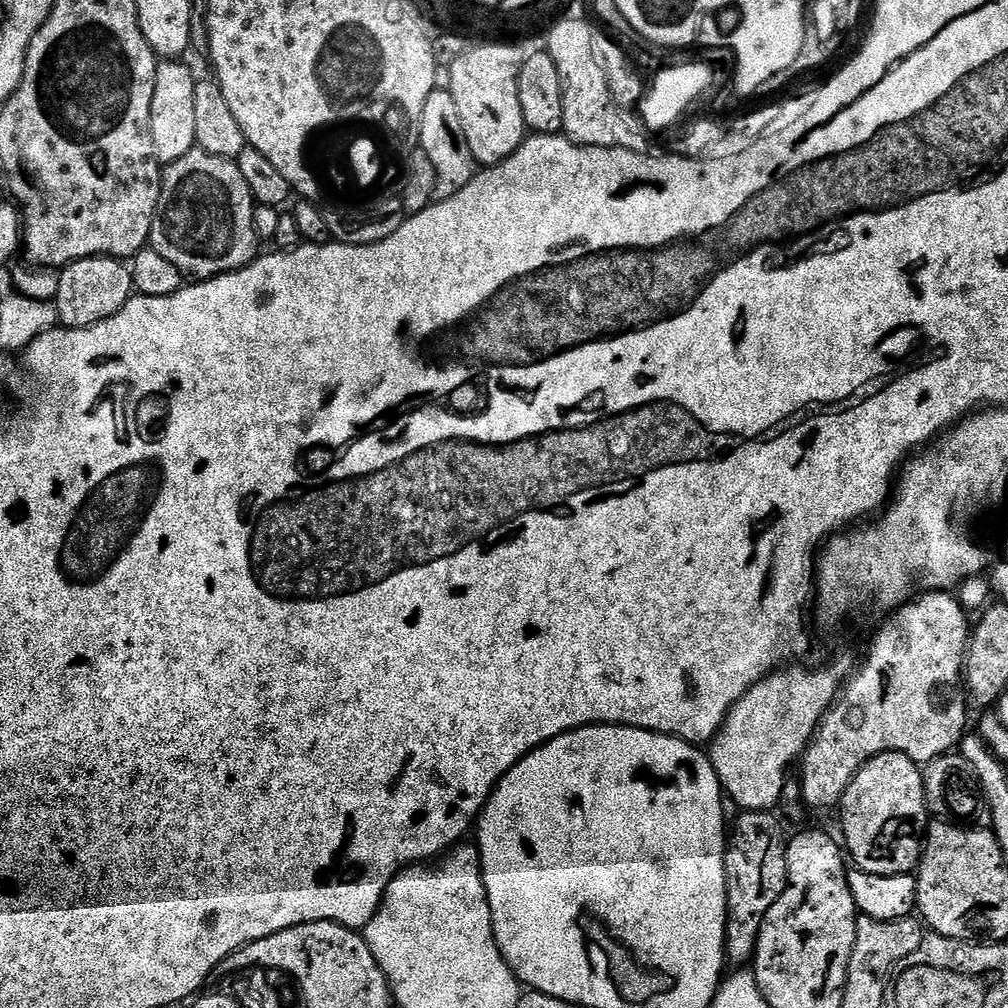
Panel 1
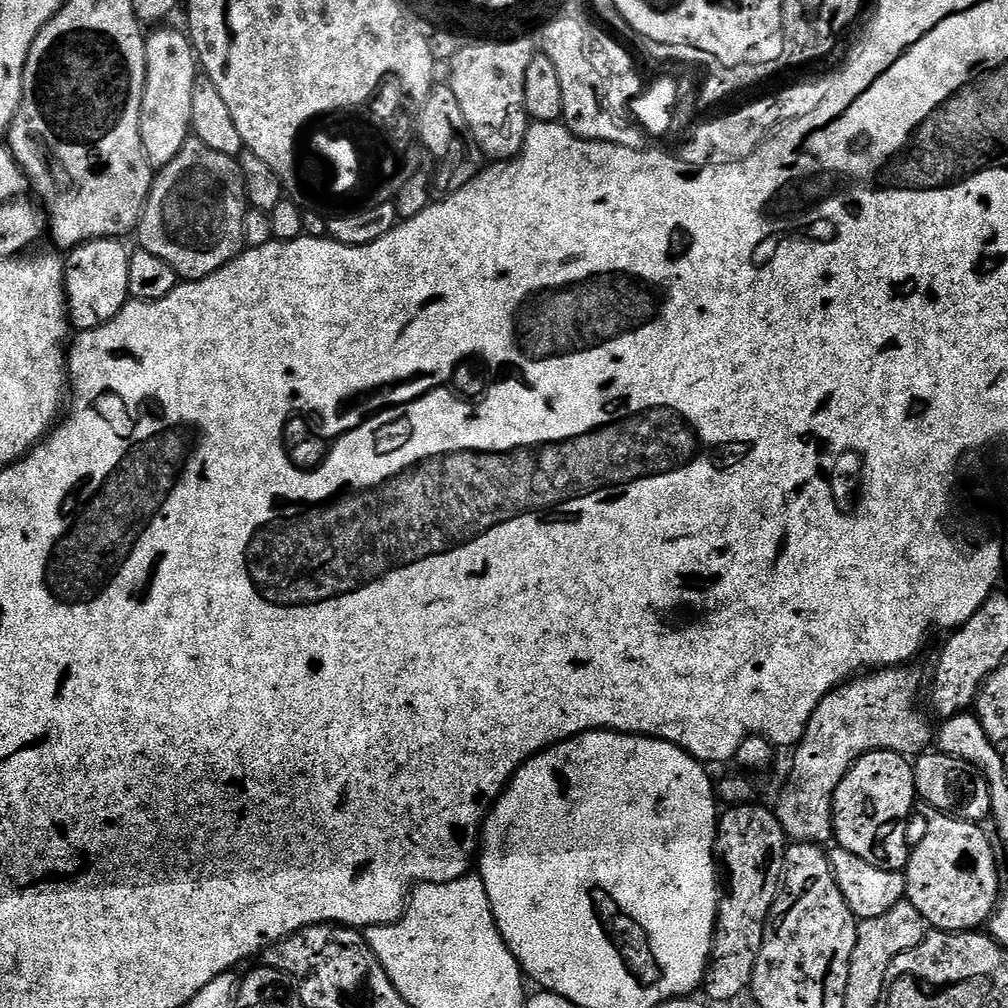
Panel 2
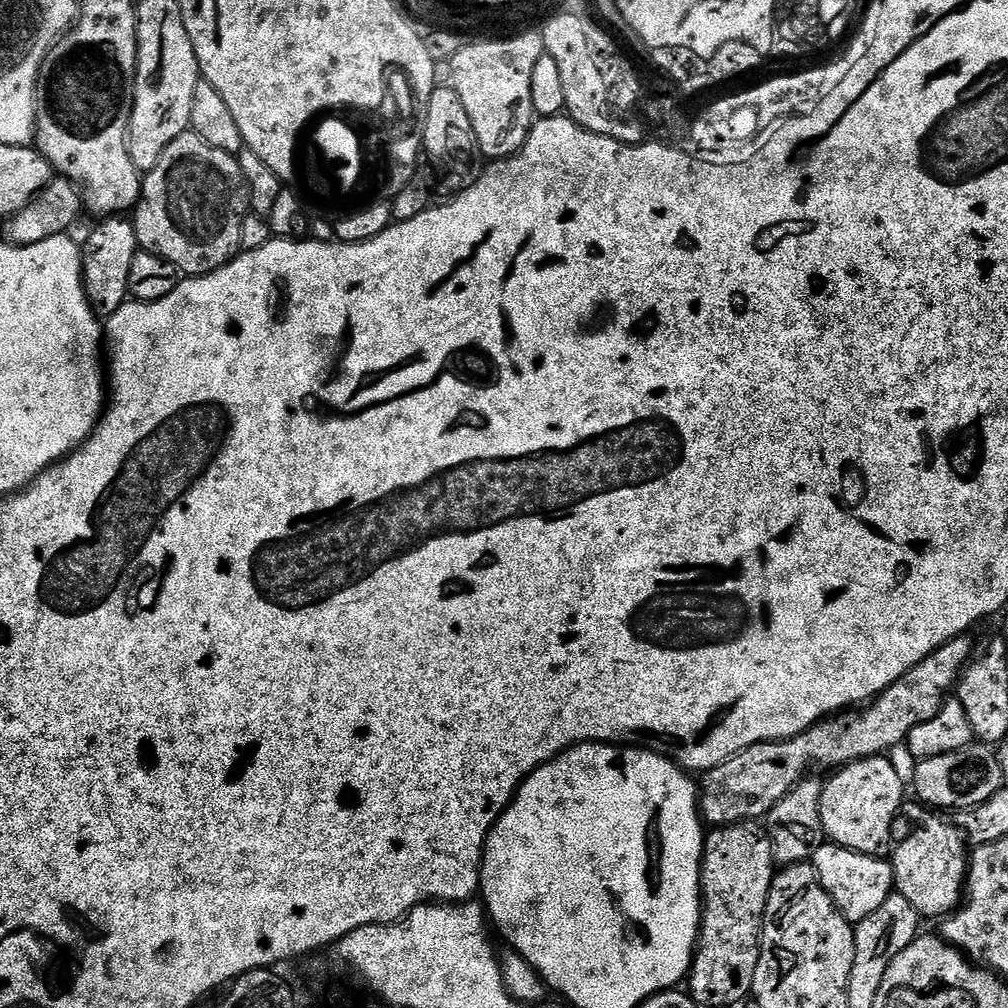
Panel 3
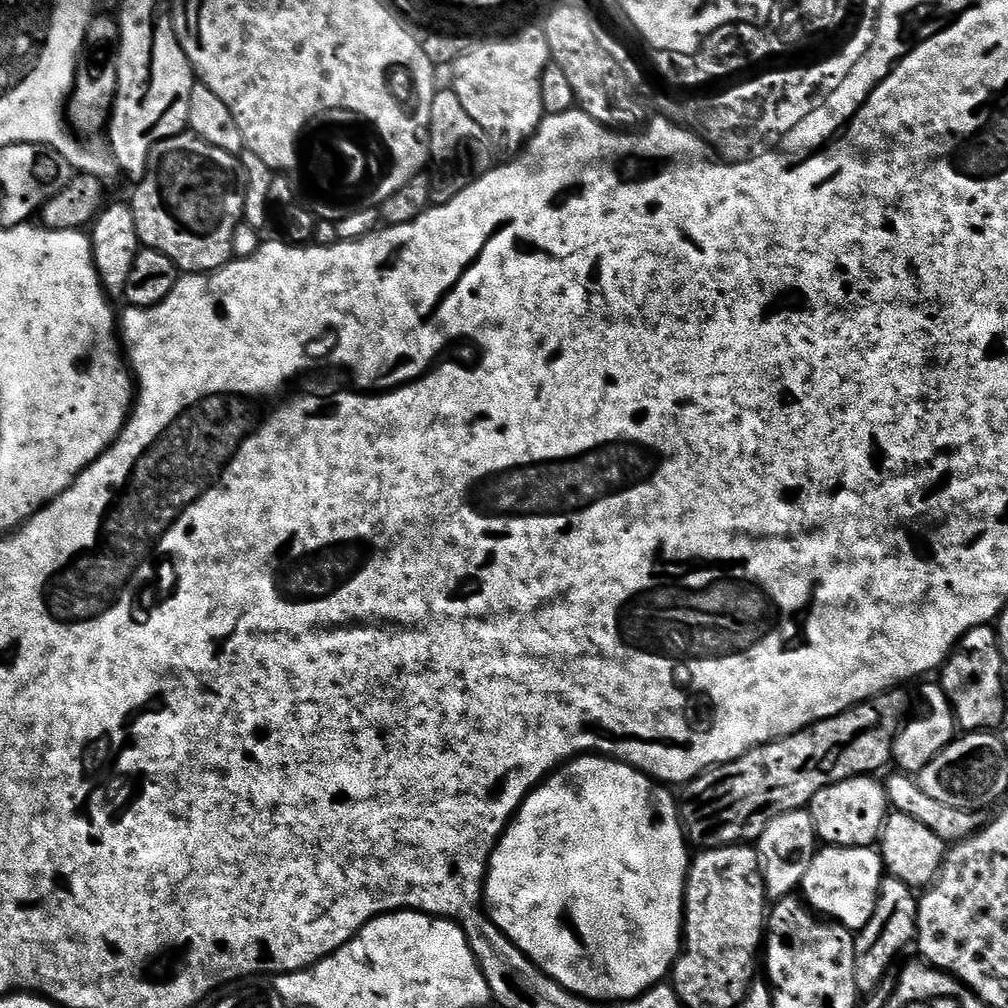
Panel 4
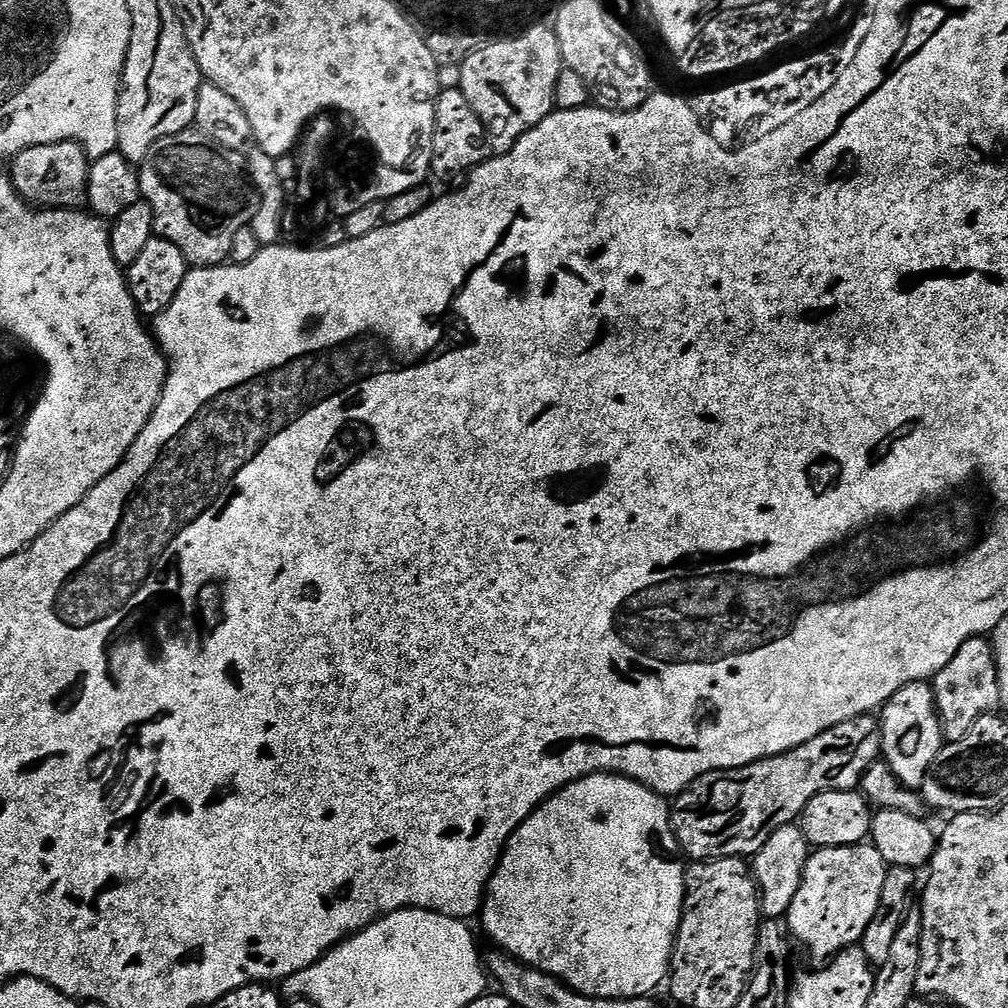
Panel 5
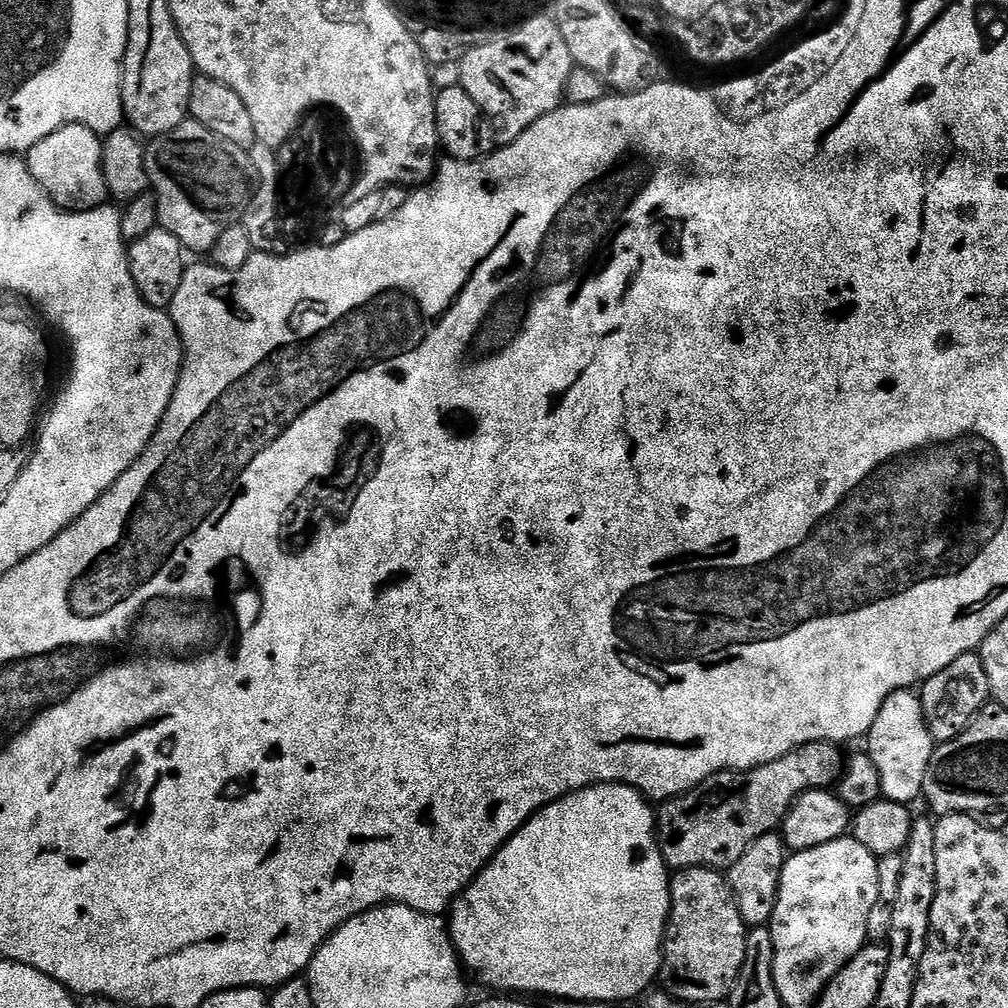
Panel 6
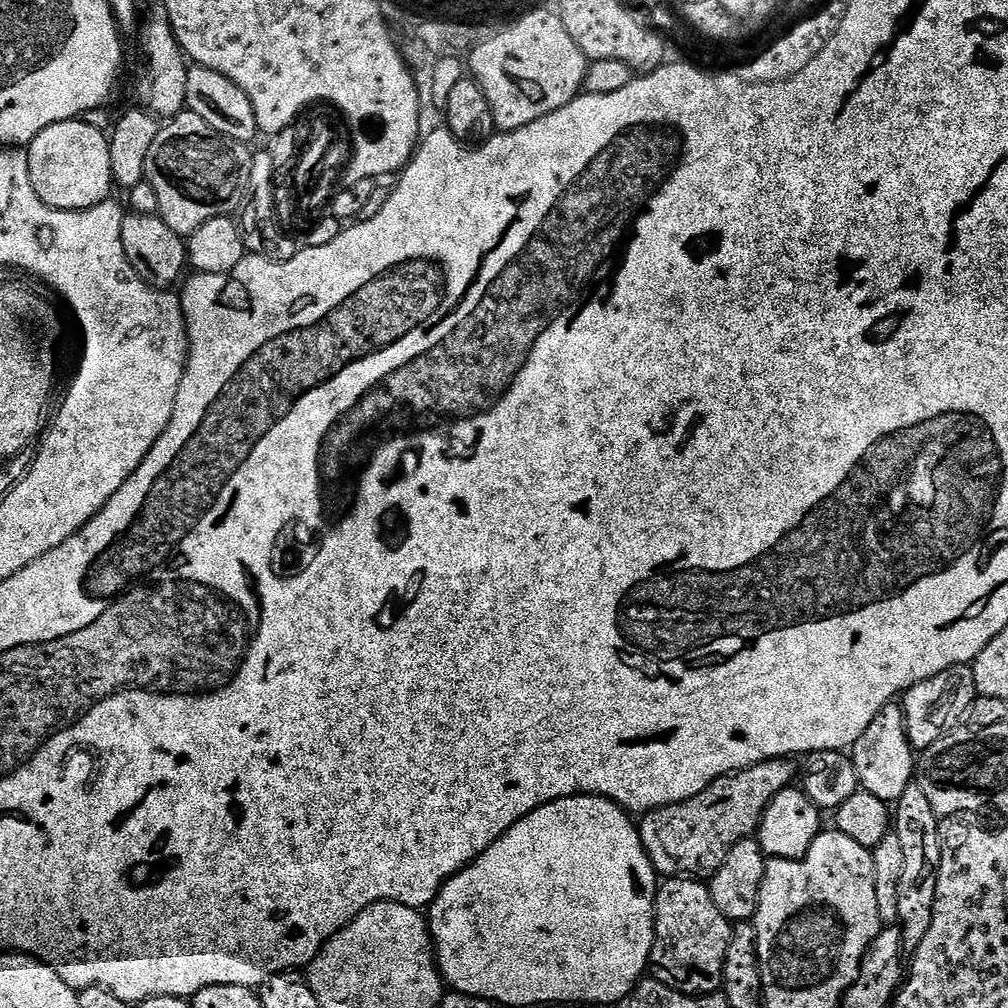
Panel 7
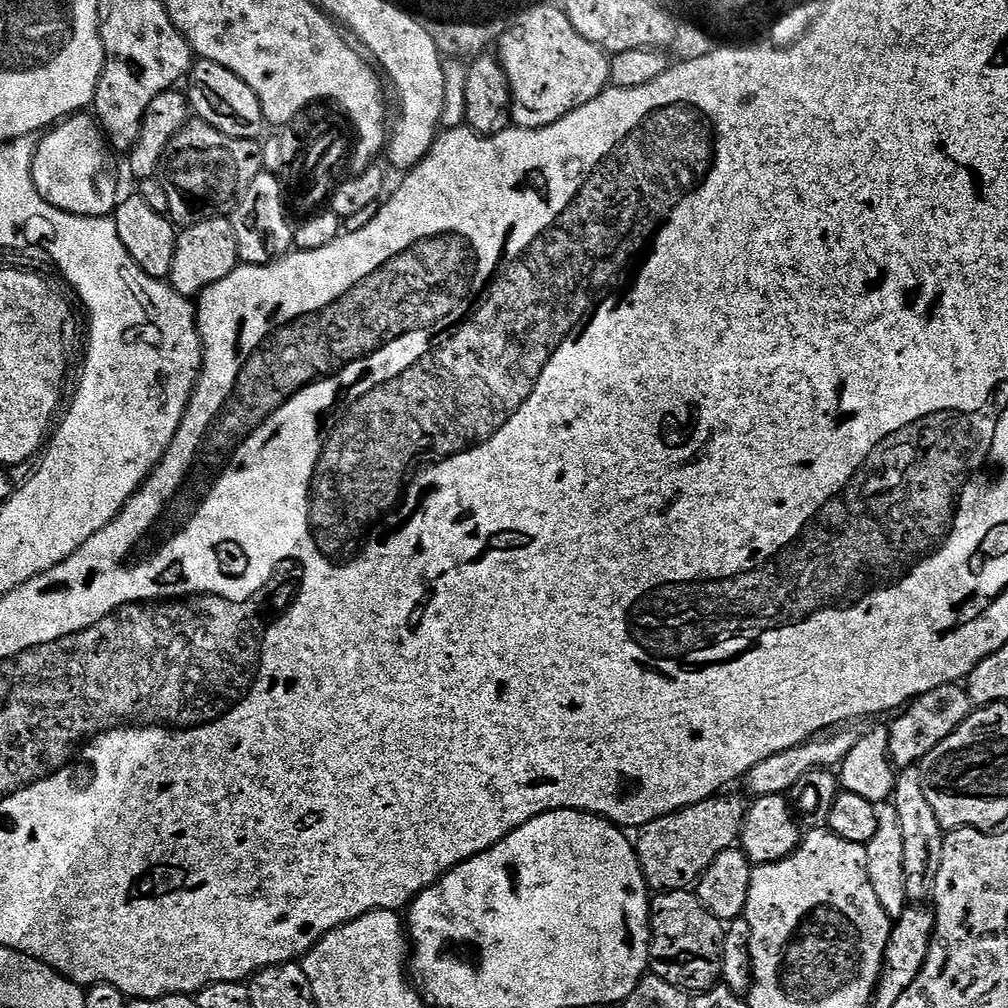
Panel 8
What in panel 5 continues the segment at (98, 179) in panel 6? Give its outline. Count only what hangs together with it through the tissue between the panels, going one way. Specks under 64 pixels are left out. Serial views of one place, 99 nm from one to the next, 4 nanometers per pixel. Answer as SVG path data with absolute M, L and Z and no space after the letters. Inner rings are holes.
M63 140L57 144L27 148L11 157L10 164L12 184L29 204L43 206L45 209L76 210L85 203L88 195L90 157L76 141Z

